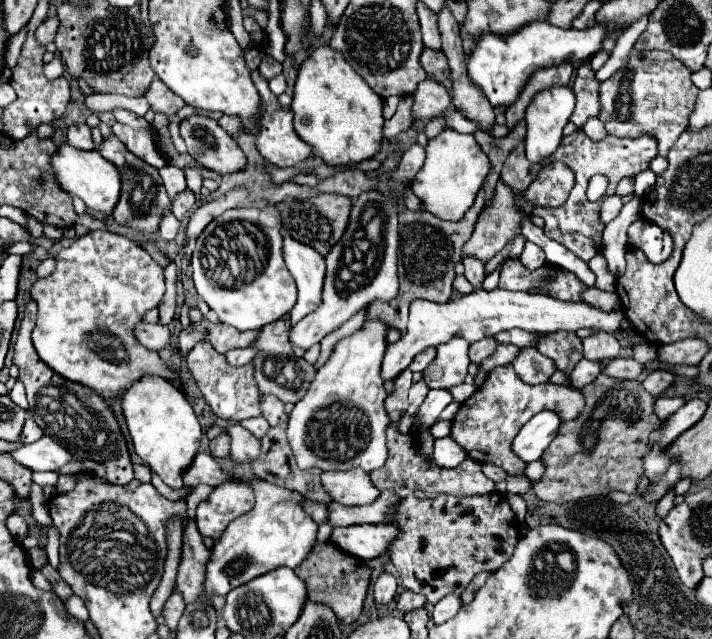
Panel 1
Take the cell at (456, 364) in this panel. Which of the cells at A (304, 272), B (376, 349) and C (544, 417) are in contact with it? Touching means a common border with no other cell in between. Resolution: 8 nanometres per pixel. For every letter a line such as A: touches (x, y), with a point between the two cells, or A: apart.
A: apart
B: apart
C: apart

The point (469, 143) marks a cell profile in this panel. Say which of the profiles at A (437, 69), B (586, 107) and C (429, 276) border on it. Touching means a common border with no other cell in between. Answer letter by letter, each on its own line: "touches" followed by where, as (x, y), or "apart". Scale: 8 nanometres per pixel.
A: apart
B: apart
C: touches (454, 219)

